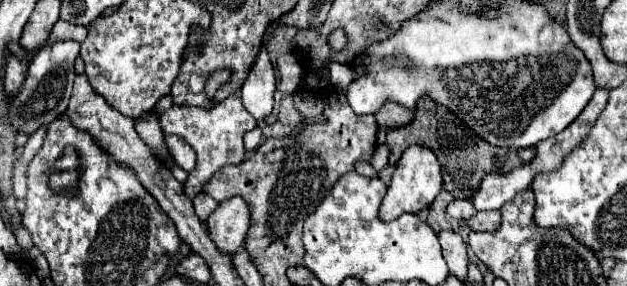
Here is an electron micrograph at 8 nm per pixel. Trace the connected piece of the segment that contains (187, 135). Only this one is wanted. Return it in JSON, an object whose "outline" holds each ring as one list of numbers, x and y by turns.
{"outline":[[235,92,227,100,215,104,211,110,191,106,171,106,167,112,159,114,159,124,165,134,177,134,185,138,197,152,197,168,195,172,189,174,189,180,185,182,187,196,195,198,203,190,203,184,213,176,213,172,217,172,225,164,239,164,243,160,245,156,243,136,245,132,257,126,257,120,245,110,239,92]]}

